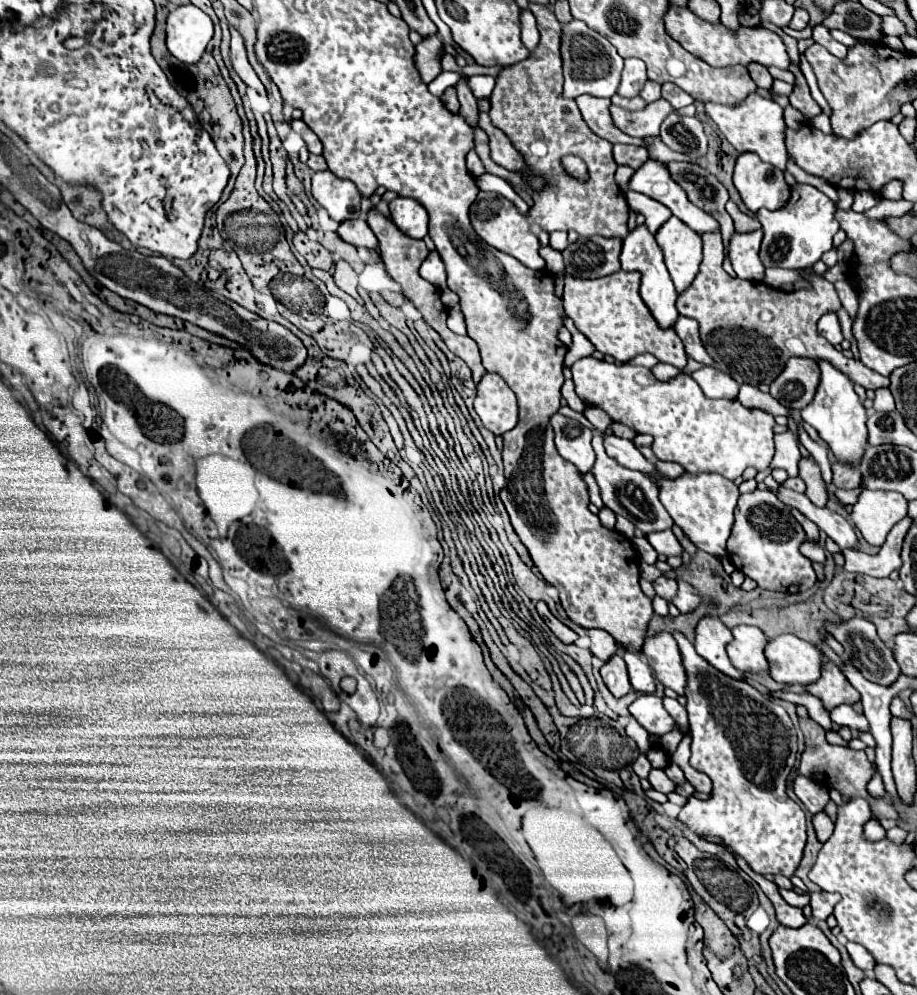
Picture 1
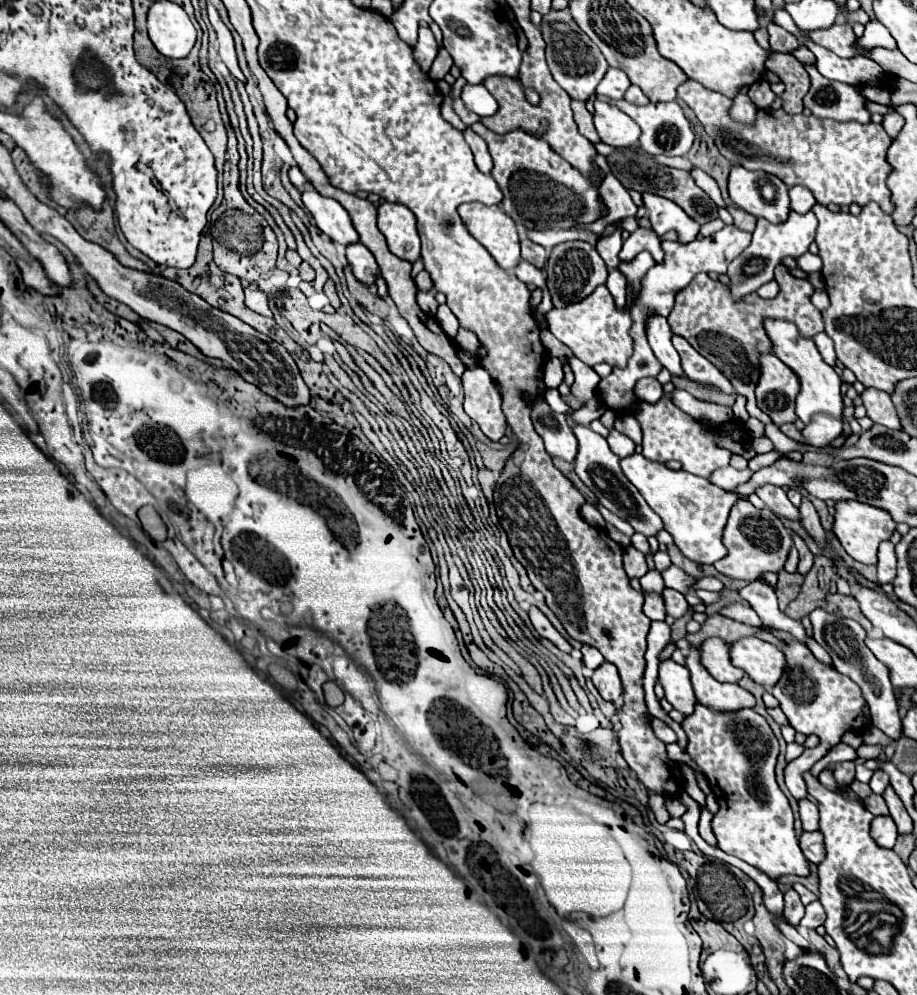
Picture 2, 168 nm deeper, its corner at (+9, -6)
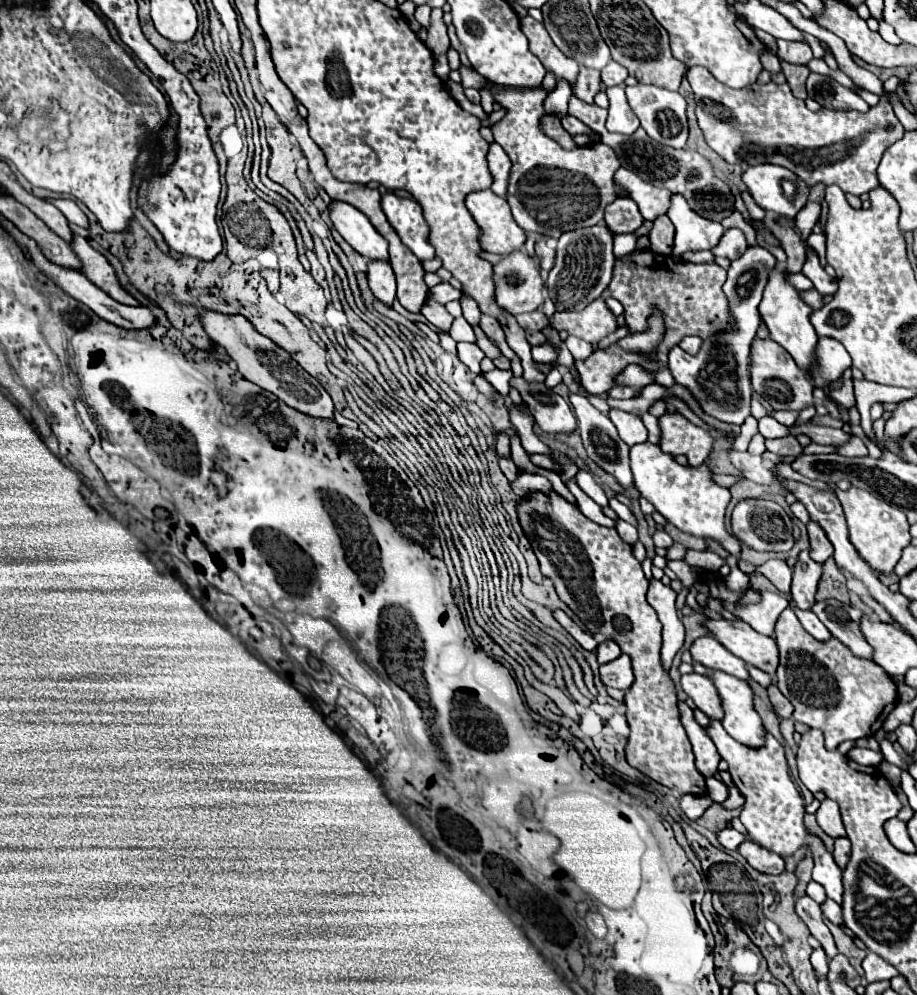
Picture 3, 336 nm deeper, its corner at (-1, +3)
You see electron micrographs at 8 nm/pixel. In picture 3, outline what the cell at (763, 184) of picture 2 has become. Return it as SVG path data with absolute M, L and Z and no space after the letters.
M750 166L742 174L742 180L756 204L768 212L794 218L808 202L810 186L806 186L806 182L802 182L794 172L782 166Z

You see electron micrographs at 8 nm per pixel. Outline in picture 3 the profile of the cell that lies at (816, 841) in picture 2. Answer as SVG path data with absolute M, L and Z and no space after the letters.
M840 838L840 840L834 840L834 862L840 866L840 870L846 868L848 864L848 858L850 858L850 840L846 838Z

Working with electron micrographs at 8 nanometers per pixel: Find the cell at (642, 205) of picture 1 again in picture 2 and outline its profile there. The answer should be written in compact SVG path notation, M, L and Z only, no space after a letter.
M638 227L622 245L622 251L620 251L620 259L634 259L640 251L650 251L652 257L656 261L660 261L664 255L660 251L660 237L656 235L654 229L650 227Z

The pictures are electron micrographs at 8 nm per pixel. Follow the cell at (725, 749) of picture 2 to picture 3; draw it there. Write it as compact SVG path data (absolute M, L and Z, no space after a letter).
M712 720L712 726L706 728L706 732L714 740L720 756L728 762L730 776L732 776L734 784L738 786L738 790L746 798L740 820L746 826L748 834L744 836L736 830L718 832L718 840L722 842L722 846L726 850L736 850L744 838L750 838L758 846L762 844L766 850L772 850L772 852L784 856L784 854L796 852L800 846L806 844L814 854L812 880L818 882L826 890L828 898L842 904L842 894L844 894L842 870L838 870L832 854L826 852L824 844L816 836L808 834L808 830L804 826L804 802L802 802L802 798L800 798L800 794L798 794L790 774L788 774L784 748L778 744L778 740L774 740L774 736L766 734L766 746L762 750L750 750L748 746L742 746L740 742L730 738L730 734L726 734L726 730L722 728L722 722L718 722L718 720Z

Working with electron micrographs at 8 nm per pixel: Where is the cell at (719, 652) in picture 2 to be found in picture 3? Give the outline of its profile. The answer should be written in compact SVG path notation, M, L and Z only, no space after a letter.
M702 636L692 642L692 660L710 670L720 670L740 680L750 678L746 664L734 654L730 654L724 646L720 646L720 642L712 636Z

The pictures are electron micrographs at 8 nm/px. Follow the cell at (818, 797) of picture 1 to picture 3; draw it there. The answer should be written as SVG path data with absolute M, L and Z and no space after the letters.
M824 800L816 812L816 820L820 824L820 828L830 836L830 838L844 838L846 836L846 828L840 816L840 808L834 800Z

